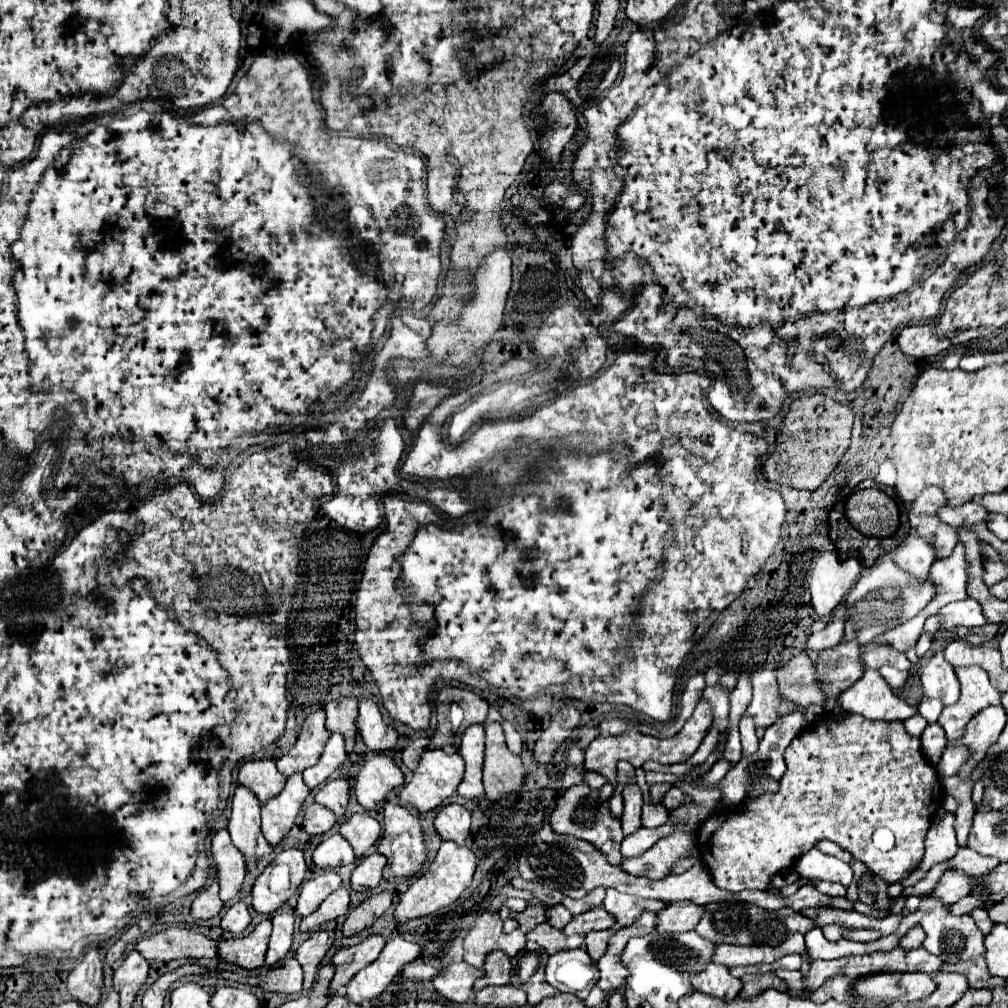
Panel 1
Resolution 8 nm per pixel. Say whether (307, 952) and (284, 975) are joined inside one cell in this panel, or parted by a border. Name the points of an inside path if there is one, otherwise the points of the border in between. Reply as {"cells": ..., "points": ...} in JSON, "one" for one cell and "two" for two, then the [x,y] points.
{"cells":"two","points":[[294,957],[297,959],[297,962],[299,962],[301,968],[303,969],[303,992]]}

